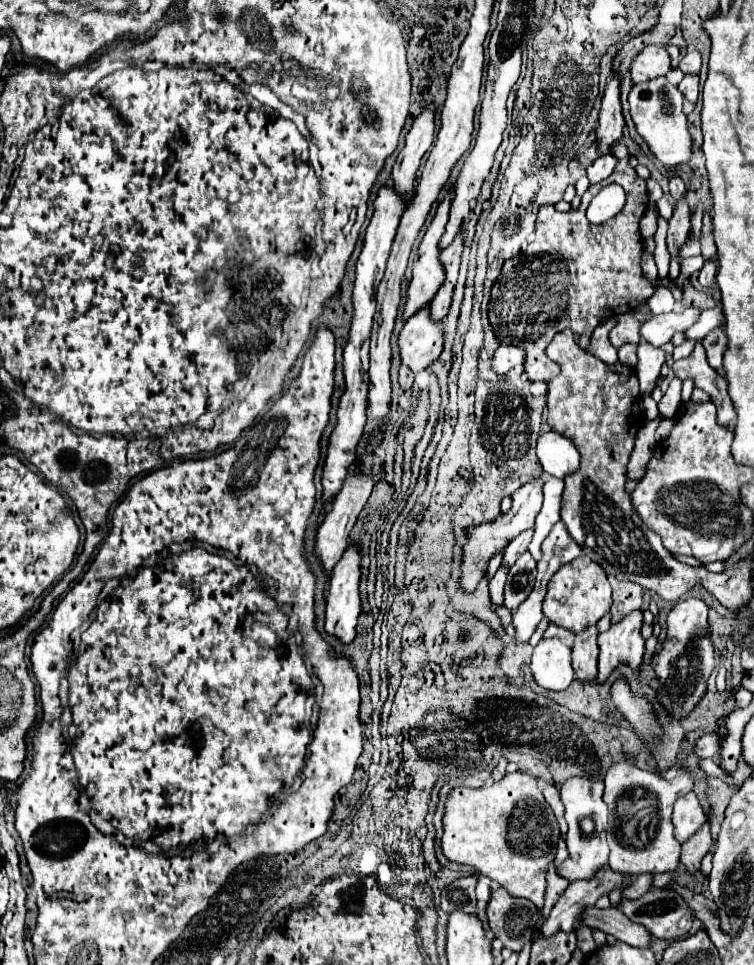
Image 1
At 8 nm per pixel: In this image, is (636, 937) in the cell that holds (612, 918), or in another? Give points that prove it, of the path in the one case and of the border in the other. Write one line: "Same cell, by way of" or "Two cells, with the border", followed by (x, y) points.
Same cell, by way of (623, 928)

